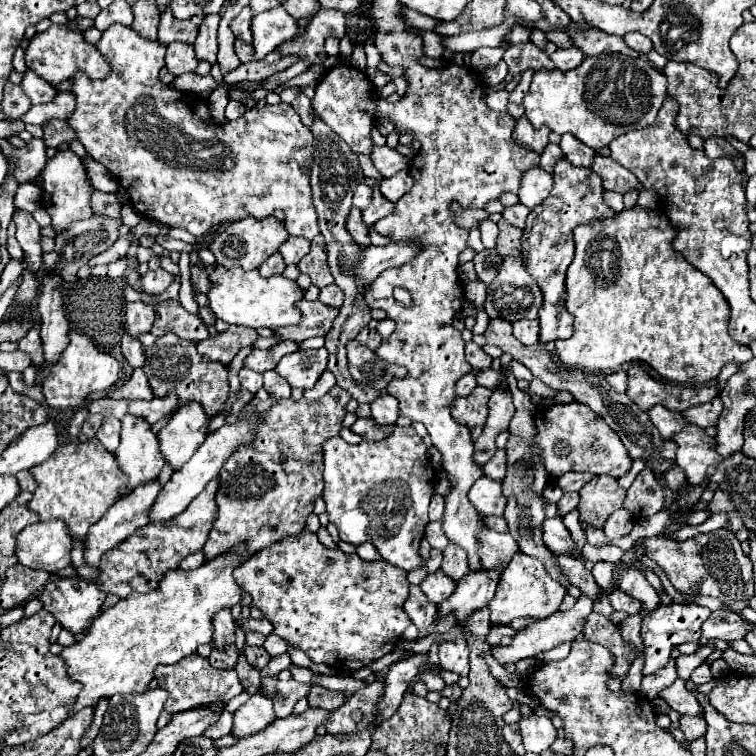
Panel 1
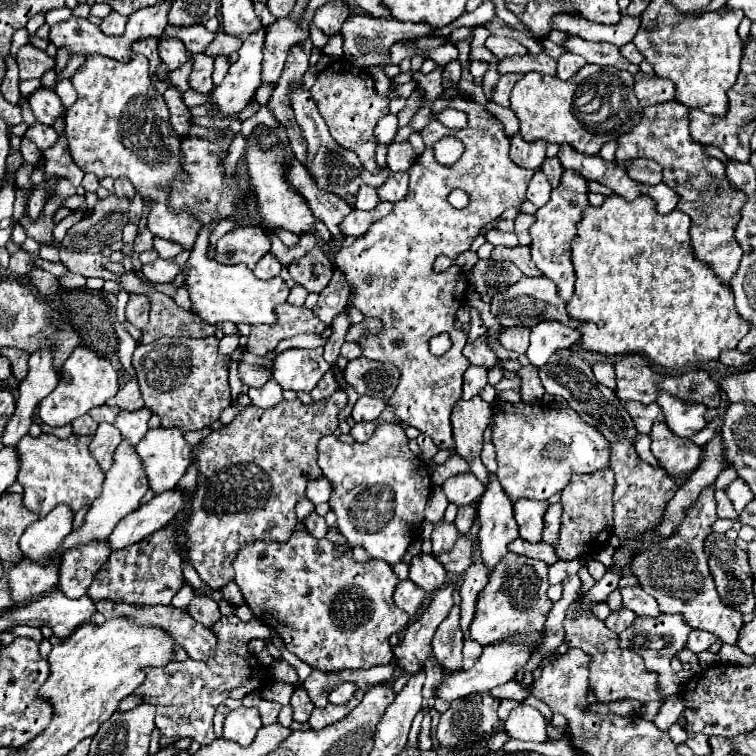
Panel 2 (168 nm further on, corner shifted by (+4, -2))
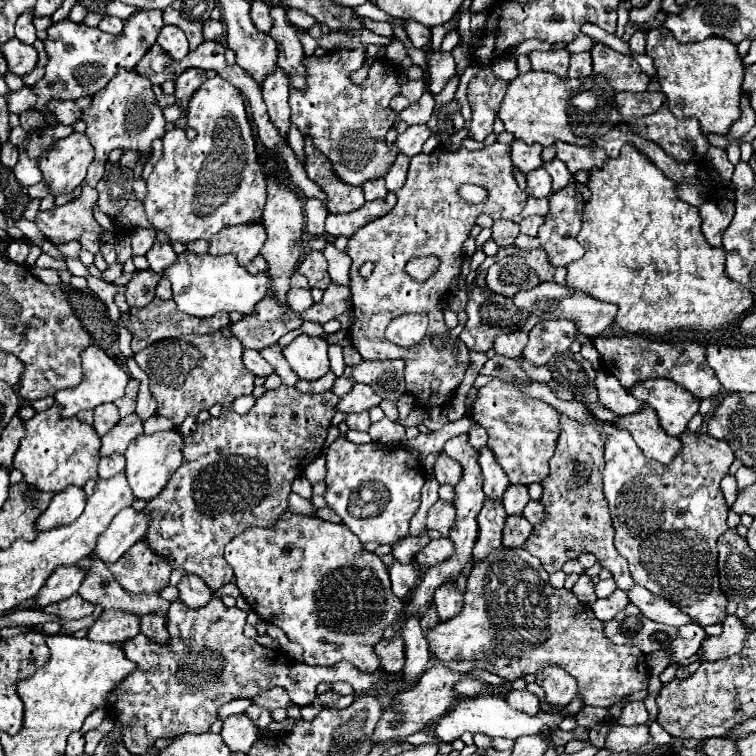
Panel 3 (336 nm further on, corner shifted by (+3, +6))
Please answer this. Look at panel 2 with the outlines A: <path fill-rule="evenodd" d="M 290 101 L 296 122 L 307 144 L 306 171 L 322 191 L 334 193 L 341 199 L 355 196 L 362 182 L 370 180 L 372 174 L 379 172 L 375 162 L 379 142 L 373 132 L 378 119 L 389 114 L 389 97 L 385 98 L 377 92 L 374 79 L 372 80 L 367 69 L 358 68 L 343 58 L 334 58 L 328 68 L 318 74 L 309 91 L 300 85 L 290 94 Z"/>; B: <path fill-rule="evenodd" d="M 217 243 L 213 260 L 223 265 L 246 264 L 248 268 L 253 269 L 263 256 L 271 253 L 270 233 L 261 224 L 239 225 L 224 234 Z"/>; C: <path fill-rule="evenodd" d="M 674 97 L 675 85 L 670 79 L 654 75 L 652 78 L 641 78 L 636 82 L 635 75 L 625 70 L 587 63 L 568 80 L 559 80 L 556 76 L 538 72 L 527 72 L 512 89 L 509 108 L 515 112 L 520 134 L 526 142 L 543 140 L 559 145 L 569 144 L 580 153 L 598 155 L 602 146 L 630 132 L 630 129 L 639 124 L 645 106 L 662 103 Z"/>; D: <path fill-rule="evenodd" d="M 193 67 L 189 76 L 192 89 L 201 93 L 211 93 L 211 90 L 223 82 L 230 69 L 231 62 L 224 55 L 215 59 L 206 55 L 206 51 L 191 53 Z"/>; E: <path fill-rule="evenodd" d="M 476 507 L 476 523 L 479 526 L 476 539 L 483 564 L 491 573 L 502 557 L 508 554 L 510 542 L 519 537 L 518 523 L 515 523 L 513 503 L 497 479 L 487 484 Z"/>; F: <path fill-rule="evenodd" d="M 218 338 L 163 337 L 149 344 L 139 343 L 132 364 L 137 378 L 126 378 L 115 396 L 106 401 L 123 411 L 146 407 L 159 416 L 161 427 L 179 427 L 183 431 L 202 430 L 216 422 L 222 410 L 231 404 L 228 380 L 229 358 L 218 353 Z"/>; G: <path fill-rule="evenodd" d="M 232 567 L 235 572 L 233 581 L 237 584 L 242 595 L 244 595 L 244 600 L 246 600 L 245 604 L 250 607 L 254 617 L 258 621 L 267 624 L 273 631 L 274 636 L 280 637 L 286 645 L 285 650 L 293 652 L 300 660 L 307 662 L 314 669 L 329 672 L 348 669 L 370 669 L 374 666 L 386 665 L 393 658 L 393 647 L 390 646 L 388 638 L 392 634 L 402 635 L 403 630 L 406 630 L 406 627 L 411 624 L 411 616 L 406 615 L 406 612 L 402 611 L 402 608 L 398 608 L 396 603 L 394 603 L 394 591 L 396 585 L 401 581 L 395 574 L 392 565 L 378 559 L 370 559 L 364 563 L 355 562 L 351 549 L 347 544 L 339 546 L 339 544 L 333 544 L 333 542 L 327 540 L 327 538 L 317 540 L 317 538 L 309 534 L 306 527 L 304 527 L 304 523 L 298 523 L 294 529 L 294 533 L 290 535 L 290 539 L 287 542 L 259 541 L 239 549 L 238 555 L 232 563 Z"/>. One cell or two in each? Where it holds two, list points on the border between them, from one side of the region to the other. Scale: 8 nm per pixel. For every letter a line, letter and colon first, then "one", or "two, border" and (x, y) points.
A: two, border (309, 90), (333, 139), (352, 150), (360, 166), (371, 174)
B: one
C: two, border (636, 82), (633, 85), (633, 93), (643, 107)
D: two, border (214, 59), (211, 81), (215, 85)
E: one
F: two, border (137, 378), (138, 389), (145, 406)
G: one

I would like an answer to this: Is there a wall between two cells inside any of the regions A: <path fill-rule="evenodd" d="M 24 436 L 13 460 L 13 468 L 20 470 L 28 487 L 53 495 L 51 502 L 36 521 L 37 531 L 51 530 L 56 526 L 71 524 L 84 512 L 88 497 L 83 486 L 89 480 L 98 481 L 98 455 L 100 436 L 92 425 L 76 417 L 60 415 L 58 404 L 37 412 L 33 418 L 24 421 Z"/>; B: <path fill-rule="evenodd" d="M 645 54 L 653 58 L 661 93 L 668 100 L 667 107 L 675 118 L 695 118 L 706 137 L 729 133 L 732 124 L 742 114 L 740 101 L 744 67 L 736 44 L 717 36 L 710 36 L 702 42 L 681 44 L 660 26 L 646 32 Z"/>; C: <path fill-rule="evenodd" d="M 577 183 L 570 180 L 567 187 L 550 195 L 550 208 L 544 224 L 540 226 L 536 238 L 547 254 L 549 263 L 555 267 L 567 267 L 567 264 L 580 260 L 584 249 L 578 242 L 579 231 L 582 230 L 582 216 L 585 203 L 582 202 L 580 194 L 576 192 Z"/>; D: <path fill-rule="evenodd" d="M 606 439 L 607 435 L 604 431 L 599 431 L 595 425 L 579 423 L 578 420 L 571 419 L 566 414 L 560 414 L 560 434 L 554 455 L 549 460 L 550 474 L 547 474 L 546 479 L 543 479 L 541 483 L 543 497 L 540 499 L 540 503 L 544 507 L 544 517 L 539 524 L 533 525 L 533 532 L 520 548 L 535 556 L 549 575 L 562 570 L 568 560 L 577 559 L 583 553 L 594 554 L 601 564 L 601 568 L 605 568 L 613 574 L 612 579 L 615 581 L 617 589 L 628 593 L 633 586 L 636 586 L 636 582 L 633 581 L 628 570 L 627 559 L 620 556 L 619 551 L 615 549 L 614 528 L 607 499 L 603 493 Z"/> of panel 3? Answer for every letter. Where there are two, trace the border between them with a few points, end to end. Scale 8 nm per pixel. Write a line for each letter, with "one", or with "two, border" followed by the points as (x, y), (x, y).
A: two, border (82, 488), (71, 484), (53, 495)
B: one
C: one
D: one

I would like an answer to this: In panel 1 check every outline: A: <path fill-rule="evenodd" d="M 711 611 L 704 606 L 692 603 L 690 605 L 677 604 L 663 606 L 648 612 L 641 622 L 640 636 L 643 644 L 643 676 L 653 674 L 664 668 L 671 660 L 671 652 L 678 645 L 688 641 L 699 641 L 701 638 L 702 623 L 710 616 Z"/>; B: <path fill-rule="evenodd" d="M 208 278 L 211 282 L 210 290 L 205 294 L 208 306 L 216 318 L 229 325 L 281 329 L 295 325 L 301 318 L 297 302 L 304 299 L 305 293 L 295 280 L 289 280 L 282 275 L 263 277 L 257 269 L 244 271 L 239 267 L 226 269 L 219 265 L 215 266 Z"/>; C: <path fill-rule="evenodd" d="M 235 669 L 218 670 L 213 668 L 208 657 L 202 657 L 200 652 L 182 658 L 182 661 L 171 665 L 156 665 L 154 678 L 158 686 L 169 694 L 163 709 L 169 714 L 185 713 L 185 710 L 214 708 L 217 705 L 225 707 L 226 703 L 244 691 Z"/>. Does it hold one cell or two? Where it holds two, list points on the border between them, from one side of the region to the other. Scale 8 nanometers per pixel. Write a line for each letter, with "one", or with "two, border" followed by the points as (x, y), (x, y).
A: one
B: one
C: one

